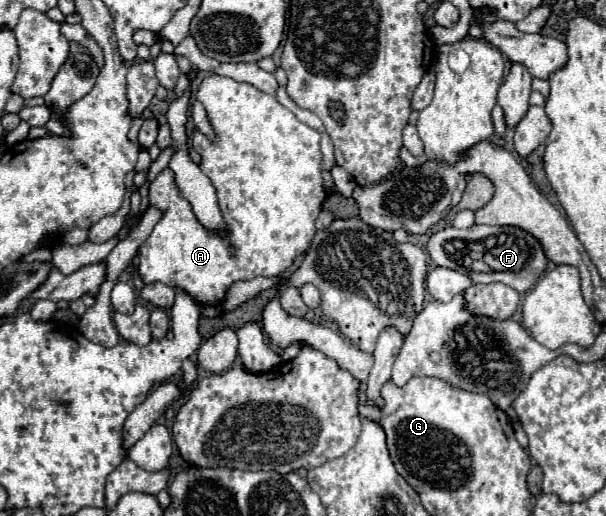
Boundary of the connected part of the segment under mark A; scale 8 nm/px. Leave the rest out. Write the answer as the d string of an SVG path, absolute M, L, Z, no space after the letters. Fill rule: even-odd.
M210 74L202 80L198 92L196 92L196 100L204 102L204 108L206 108L206 114L208 114L208 120L210 120L210 126L212 130L216 132L216 138L214 141L209 141L203 134L193 132L191 138L192 149L196 150L200 156L202 156L202 162L200 162L200 168L202 172L210 178L210 182L214 184L216 188L216 194L218 194L218 204L220 204L220 212L222 212L222 218L226 222L226 228L228 232L224 232L224 236L202 236L202 224L196 220L194 212L192 212L192 206L180 196L178 188L176 188L176 180L174 180L174 172L172 170L162 170L154 182L150 182L150 190L148 190L148 198L150 198L150 206L158 208L162 212L162 218L158 220L158 224L154 226L152 234L146 238L146 242L140 246L140 278L144 284L152 284L152 282L162 282L162 284L168 284L172 288L180 288L184 292L188 292L198 304L202 306L218 306L222 304L222 300L226 298L226 292L230 290L230 286L238 280L252 280L256 276L266 276L266 278L274 278L274 276L280 276L292 262L296 256L300 256L302 252L308 250L314 234L316 234L316 226L314 226L314 220L316 216L320 214L322 210L322 202L324 198L328 196L328 192L334 192L334 180L332 180L332 174L330 172L324 172L322 170L322 152L320 152L320 134L302 124L288 108L284 108L274 96L270 94L264 94L260 92L258 88L254 88L252 84L246 84L246 82L236 82L232 78L224 78L224 76L218 76L218 74Z

